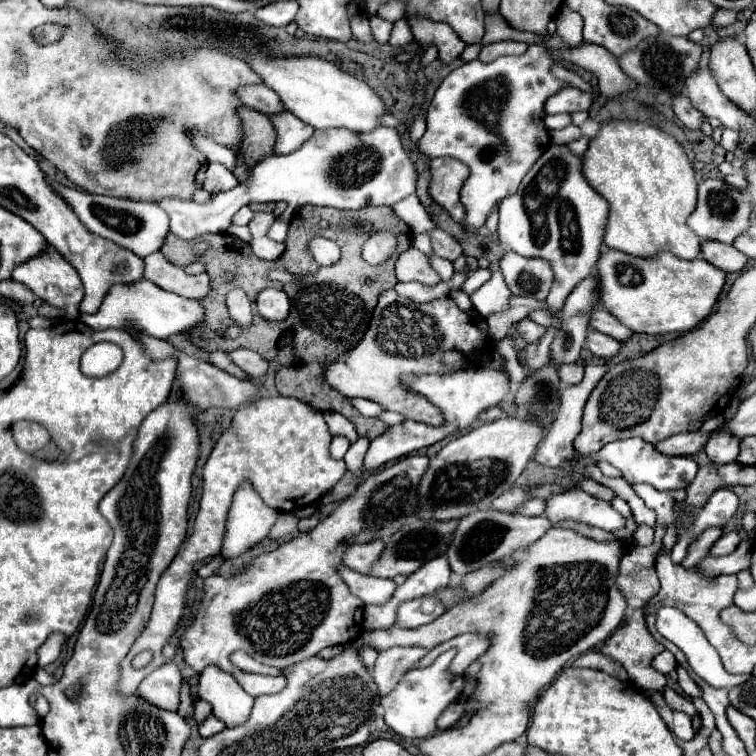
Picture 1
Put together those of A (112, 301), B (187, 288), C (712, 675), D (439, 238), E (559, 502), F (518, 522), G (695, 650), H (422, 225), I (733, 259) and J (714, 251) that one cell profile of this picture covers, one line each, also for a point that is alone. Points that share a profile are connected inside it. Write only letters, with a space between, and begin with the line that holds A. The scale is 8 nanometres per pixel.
A
B
C G
D
E
F
H
I J

